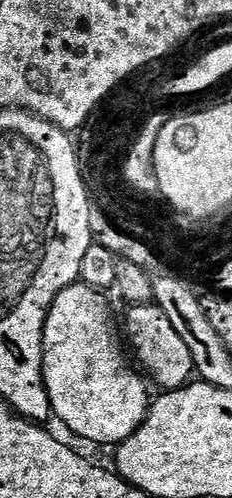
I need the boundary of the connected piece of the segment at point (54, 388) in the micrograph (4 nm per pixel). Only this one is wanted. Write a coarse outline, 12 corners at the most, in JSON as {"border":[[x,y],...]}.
{"border":[[107,296],[53,300],[43,383],[54,417],[118,444],[147,419],[148,383]]}

